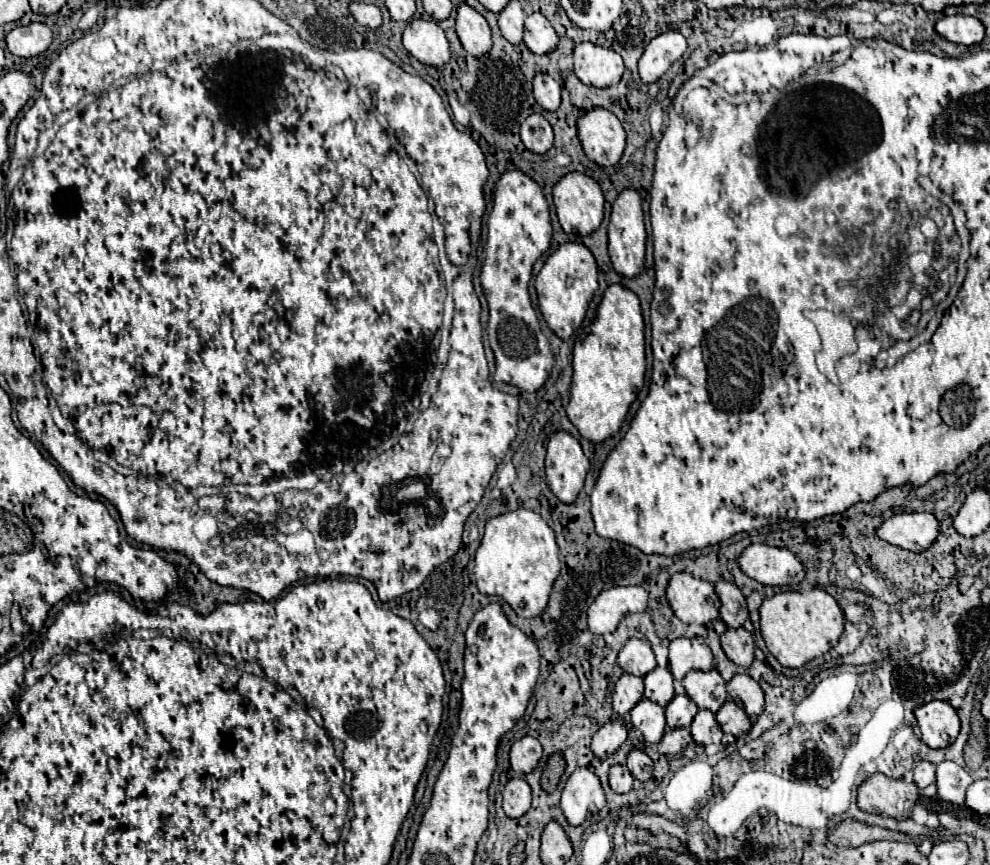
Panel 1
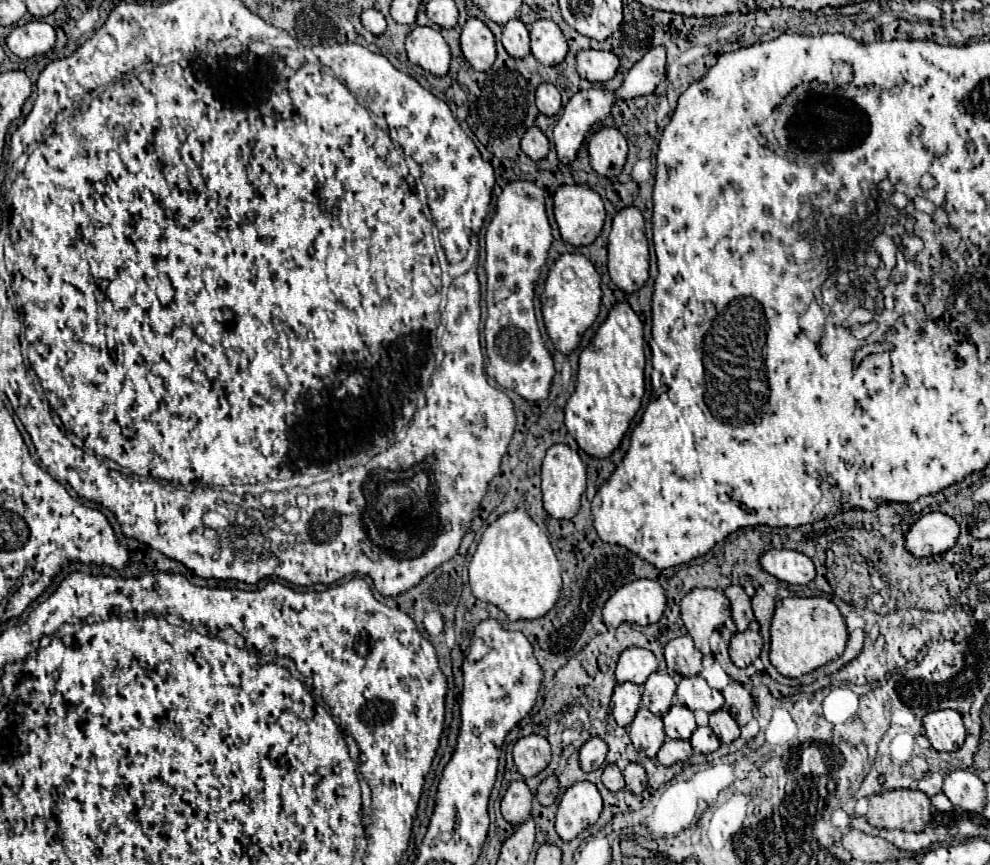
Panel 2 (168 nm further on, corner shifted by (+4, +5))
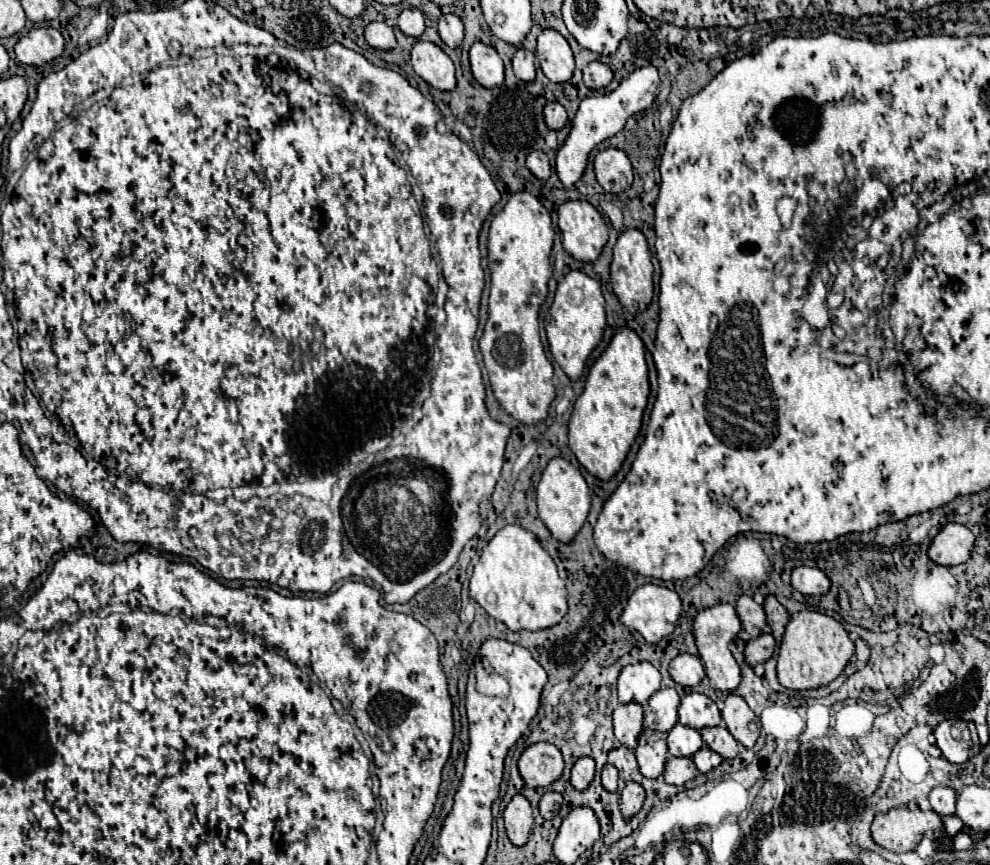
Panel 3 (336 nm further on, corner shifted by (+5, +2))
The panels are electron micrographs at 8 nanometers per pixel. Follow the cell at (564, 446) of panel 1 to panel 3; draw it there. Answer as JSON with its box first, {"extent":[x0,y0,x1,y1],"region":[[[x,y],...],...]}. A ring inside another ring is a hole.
{"extent":[537,457,591,543],"region":[[[561,457],[551,459],[537,485],[537,507],[539,507],[539,517],[547,525],[551,535],[561,543],[571,543],[579,533],[579,529],[583,527],[591,507],[589,489],[581,471],[573,467],[567,459]]]}

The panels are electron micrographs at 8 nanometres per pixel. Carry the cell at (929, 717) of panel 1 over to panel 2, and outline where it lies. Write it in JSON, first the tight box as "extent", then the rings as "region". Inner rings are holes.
{"extent":[922,710,966,752],"region":[[[934,710],[922,718],[926,738],[934,750],[954,752],[964,744],[966,728],[956,710]]]}

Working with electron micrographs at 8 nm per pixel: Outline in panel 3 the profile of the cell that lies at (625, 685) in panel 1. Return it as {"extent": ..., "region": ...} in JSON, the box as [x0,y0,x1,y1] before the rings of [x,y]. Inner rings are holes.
{"extent":[613,703,643,751],"region":[[[639,703],[619,705],[613,713],[613,725],[619,743],[633,751],[643,731],[643,709],[639,707]]]}

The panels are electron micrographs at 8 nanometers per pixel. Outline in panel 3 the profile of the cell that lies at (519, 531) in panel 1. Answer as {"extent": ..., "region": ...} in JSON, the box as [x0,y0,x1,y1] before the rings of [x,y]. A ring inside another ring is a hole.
{"extent":[471,525,567,631],"region":[[[505,525],[481,551],[471,577],[471,597],[511,631],[539,631],[557,625],[567,613],[567,589],[555,561],[531,531]]]}

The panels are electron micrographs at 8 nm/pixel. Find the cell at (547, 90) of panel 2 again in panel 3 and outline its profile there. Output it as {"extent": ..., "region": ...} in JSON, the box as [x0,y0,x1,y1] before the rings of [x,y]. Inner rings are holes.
{"extent":[543,101,567,131],"region":[[[557,101],[547,103],[545,109],[543,109],[543,115],[545,115],[547,127],[553,129],[553,131],[561,131],[565,127],[565,123],[567,123],[567,113],[565,113],[563,105],[557,103]]]}

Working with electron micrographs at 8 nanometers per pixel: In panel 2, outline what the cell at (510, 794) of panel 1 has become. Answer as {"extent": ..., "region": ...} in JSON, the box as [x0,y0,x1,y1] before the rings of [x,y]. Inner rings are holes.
{"extent":[502,780,532,824],"region":[[[524,780],[510,782],[504,798],[502,798],[502,816],[510,824],[522,824],[530,818],[530,802],[532,794]]]}

